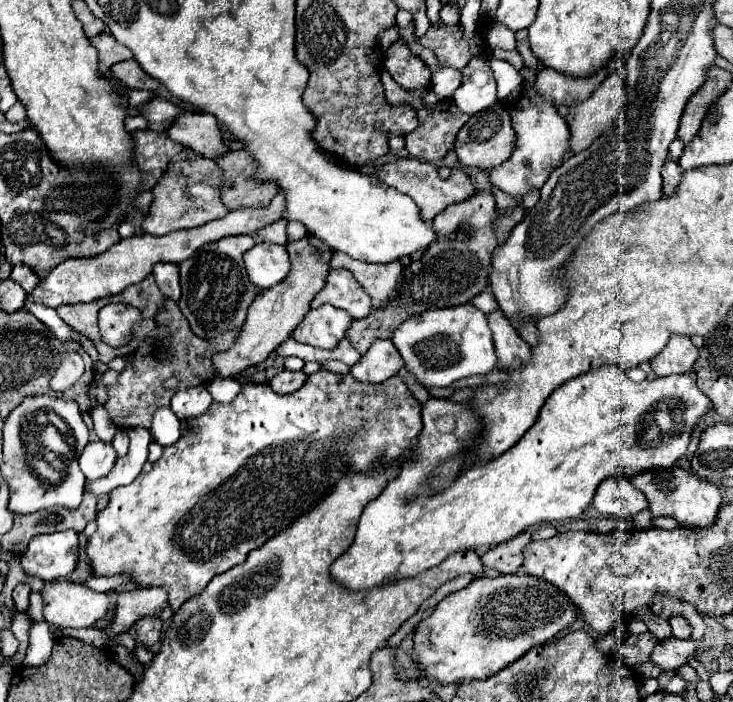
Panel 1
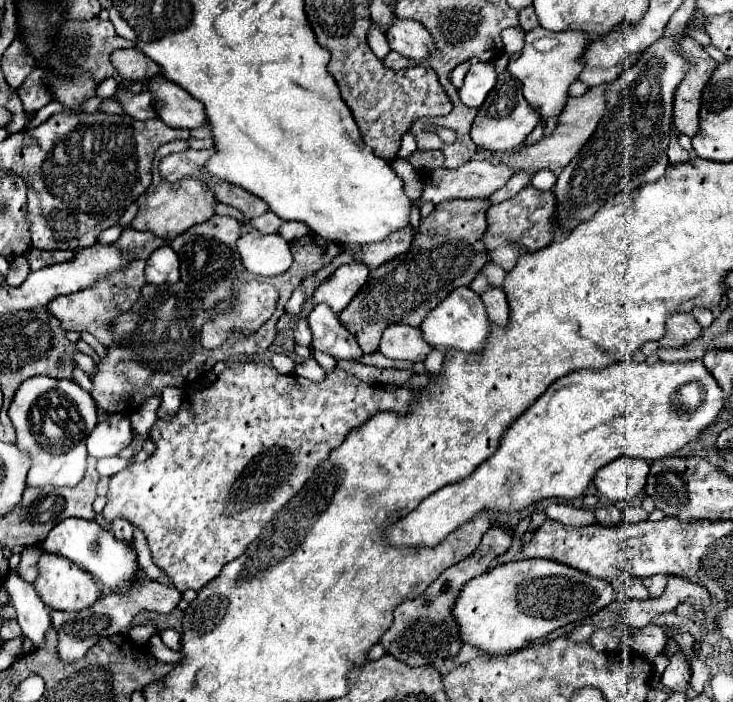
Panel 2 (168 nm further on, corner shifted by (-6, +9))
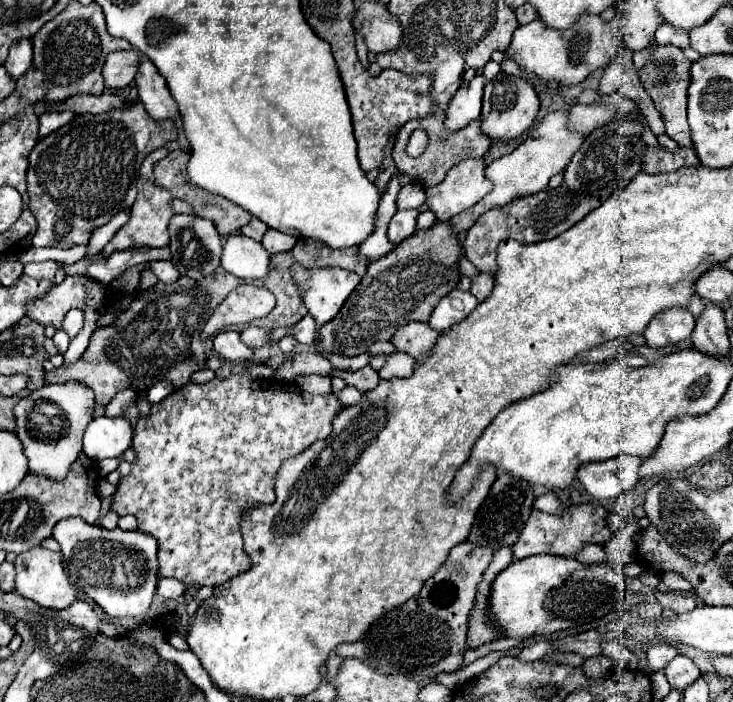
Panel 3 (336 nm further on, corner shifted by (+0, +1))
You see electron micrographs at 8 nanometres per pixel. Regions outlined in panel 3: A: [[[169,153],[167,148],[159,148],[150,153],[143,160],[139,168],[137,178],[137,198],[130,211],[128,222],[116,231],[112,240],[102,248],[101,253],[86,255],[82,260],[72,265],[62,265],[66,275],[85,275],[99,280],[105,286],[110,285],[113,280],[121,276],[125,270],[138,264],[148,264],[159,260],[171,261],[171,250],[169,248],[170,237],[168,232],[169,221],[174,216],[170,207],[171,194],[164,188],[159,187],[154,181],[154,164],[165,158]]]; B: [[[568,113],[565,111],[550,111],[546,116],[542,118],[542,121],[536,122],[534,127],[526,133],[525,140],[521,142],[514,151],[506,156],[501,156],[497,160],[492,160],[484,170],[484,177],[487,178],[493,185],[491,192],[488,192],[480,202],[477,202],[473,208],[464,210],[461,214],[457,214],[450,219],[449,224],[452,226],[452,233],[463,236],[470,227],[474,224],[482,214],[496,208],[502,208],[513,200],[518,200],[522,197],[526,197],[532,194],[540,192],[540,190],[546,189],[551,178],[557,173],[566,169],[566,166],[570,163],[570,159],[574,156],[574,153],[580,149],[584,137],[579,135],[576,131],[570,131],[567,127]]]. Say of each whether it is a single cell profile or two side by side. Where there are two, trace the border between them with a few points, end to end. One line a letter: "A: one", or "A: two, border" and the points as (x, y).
A: two, border (168, 245), (161, 247), (138, 245), (101, 253)
B: one

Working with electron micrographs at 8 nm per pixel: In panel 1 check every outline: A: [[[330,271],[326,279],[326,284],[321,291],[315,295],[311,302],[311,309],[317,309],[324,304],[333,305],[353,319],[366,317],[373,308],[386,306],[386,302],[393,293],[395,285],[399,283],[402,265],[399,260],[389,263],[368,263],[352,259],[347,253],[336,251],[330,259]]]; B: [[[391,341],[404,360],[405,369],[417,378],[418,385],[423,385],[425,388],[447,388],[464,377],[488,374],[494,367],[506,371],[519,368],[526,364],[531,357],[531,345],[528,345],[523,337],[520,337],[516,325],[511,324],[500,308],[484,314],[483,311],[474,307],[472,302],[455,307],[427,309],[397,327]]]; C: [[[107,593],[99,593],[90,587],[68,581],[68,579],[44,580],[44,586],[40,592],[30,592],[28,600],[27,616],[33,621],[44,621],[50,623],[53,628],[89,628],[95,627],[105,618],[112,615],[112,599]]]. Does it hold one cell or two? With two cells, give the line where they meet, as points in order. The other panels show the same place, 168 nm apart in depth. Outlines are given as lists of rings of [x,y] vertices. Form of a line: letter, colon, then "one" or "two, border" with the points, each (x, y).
A: two, border (330, 270), (346, 268), (370, 297), (372, 308)
B: two, border (486, 314), (487, 326), (491, 330), (493, 348), (497, 359), (496, 366)
C: two, border (40, 592), (39, 594), (43, 601), (41, 612), (44, 619)

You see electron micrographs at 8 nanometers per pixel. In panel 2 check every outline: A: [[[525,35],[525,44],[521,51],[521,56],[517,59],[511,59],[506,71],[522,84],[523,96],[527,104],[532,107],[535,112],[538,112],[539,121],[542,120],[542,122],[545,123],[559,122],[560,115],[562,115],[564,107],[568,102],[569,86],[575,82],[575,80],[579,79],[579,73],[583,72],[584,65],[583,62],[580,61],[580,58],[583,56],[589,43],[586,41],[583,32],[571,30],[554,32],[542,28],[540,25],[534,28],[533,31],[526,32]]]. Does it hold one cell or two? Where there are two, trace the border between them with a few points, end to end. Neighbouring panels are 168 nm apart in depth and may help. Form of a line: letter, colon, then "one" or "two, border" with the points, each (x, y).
A: one

